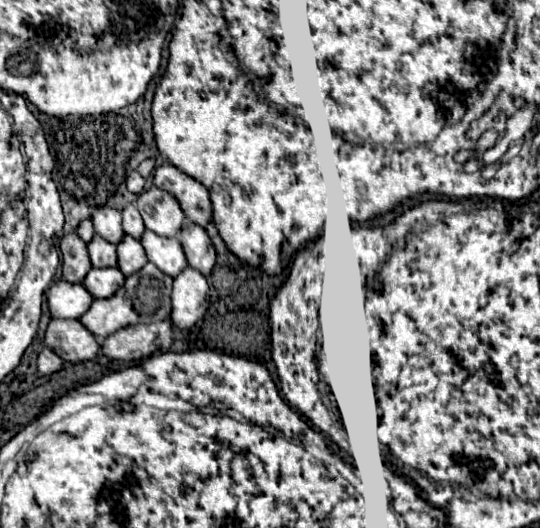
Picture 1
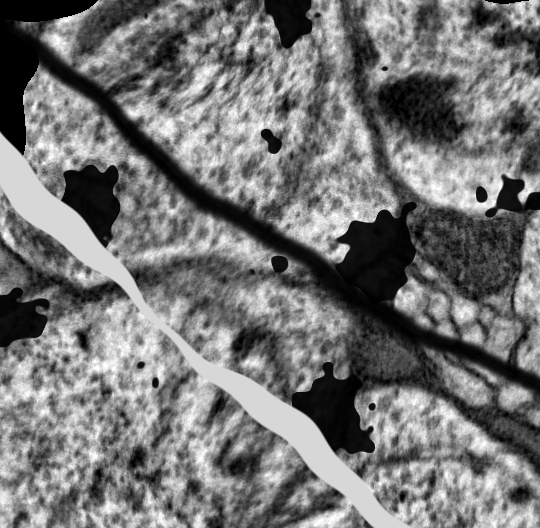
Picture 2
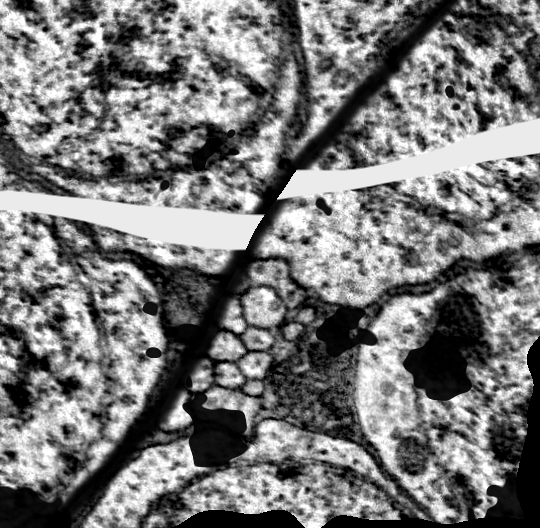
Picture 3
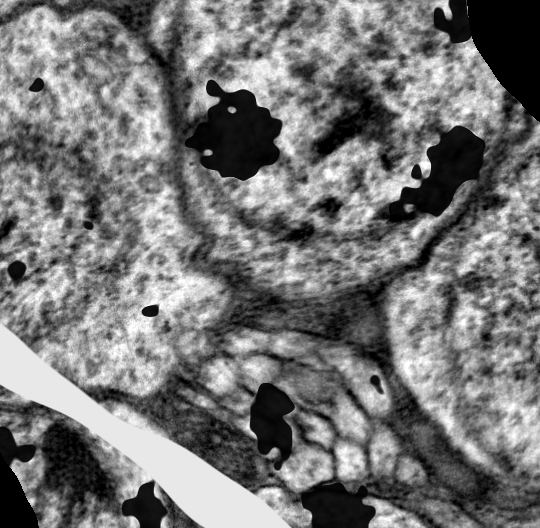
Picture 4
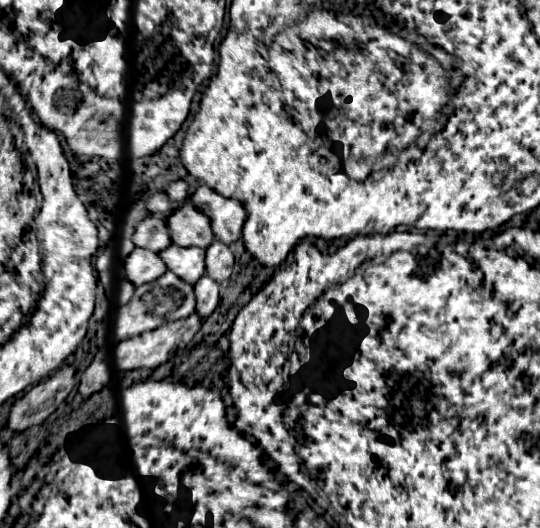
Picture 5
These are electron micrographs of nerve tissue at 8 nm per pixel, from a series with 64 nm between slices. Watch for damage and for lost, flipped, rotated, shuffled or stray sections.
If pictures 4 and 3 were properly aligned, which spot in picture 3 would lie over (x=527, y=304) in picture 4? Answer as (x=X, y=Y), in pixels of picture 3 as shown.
(x=16, y=324)

